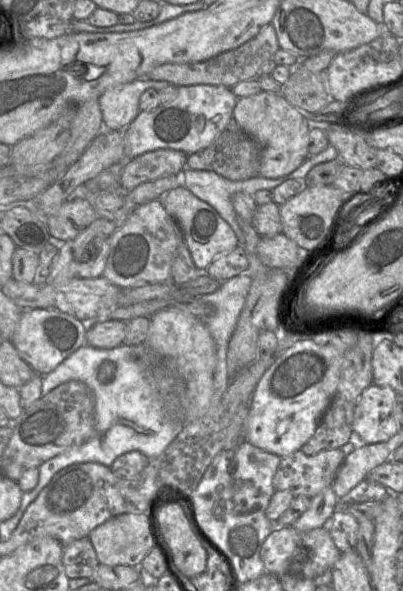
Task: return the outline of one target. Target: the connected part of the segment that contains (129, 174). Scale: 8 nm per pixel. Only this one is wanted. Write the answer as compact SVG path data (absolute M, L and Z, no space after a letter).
M158 149L126 161L121 170L121 190L131 191L142 183L182 175L188 155L173 149Z

